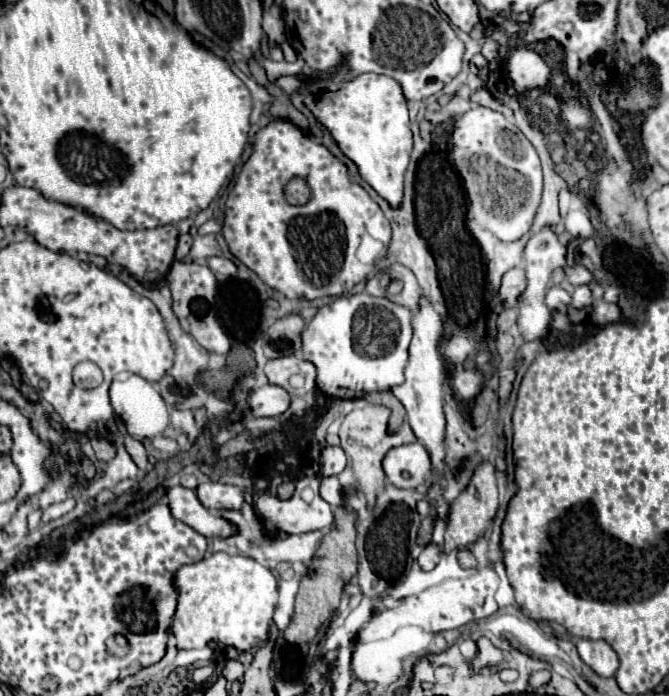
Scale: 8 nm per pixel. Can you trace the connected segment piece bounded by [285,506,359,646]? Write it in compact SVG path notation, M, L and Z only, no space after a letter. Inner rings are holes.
M339 506L335 510L335 526L323 538L323 544L315 554L309 574L299 584L299 592L295 598L295 616L289 628L285 630L287 642L297 646L299 642L315 642L319 638L321 626L335 614L343 596L343 586L351 582L351 578L357 574L359 568L357 548L355 548L355 538L357 538L355 524L357 524L357 512L351 506Z

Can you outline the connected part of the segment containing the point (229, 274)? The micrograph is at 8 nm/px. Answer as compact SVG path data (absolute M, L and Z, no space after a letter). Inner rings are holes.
M217 258L211 260L209 268L213 270L213 274L217 276L220 283L227 281L229 278L235 277L237 274L237 266L229 259Z

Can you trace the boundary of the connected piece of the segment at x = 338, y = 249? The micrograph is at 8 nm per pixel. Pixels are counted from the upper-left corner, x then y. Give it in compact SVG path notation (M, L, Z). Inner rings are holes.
M273 120L257 132L253 154L245 162L241 174L237 176L237 184L229 192L223 238L233 256L251 268L267 286L279 290L287 298L315 300L321 298L321 294L337 296L343 288L349 288L355 280L365 280L367 272L371 272L371 266L359 264L355 252L365 232L365 218L383 218L379 214L383 214L381 208L359 184L349 180L345 166L331 156L325 146L307 138L291 122ZM293 176L305 178L311 186L313 198L305 206L291 206L283 198L283 186Z

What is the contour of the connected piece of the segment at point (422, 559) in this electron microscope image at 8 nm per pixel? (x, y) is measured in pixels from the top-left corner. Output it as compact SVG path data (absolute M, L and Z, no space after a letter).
M429 544L429 546L425 546L423 548L423 552L421 552L421 556L419 556L419 566L421 566L421 570L433 570L435 566L437 566L437 562L439 562L439 558L441 558L441 550L439 550L439 546L437 544Z

